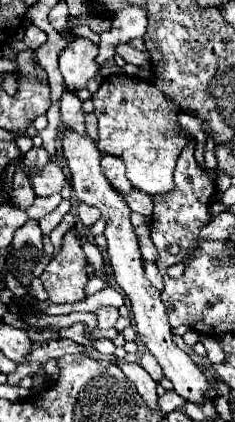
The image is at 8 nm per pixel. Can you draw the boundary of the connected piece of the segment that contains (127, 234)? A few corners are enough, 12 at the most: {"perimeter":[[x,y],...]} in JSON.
{"perimeter":[[61,133],[79,201],[109,219],[107,261],[137,333],[191,403],[213,385],[171,339],[129,207],[101,175],[89,135]]}

